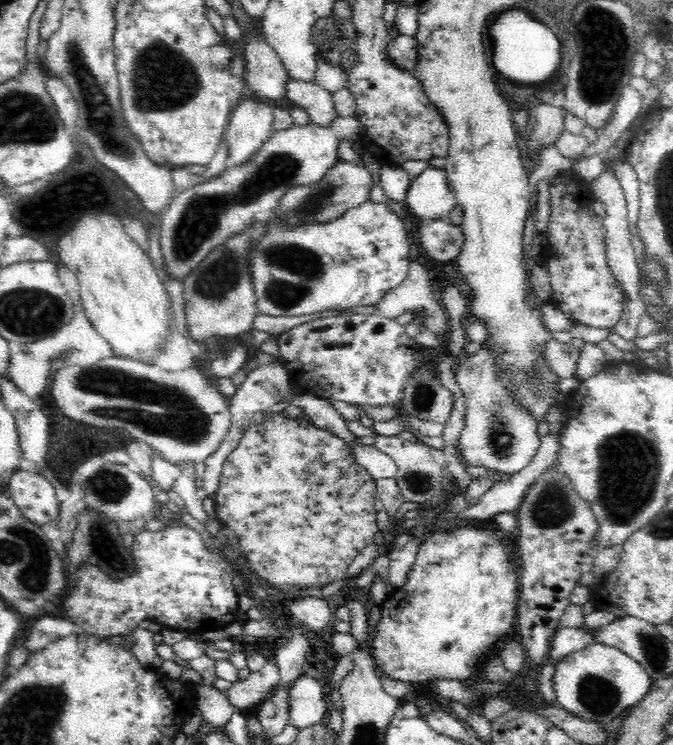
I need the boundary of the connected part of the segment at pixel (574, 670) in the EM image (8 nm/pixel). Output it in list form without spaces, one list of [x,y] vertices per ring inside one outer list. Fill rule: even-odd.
[[[592,641],[592,644],[572,652],[566,659],[555,665],[553,688],[557,696],[556,705],[571,712],[580,719],[608,724],[622,714],[626,708],[634,708],[647,694],[653,685],[652,677],[630,656],[624,655],[619,648]]]

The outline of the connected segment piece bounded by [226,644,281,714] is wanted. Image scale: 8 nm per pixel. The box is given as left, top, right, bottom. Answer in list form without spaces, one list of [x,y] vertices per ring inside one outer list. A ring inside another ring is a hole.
[[[272,644],[268,656],[266,656],[266,665],[256,673],[252,673],[246,680],[233,683],[226,690],[226,696],[230,699],[230,703],[236,706],[236,710],[248,714],[248,709],[262,702],[265,694],[272,692],[274,687],[281,681],[280,670],[275,660],[275,653],[278,645]]]

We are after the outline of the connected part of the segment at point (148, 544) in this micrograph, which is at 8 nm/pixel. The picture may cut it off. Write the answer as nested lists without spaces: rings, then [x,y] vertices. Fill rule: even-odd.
[[[180,522],[158,532],[135,534],[130,554],[135,572],[128,578],[111,578],[90,563],[76,572],[77,584],[67,588],[58,603],[81,632],[102,639],[130,635],[142,620],[150,619],[186,633],[204,633],[225,628],[238,618],[239,591],[232,585],[236,567],[216,551],[210,553],[200,534],[188,525]]]

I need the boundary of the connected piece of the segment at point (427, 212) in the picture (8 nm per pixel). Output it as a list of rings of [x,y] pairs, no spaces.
[[[428,166],[415,176],[404,205],[408,212],[424,221],[448,218],[456,208],[457,198],[445,169]]]

